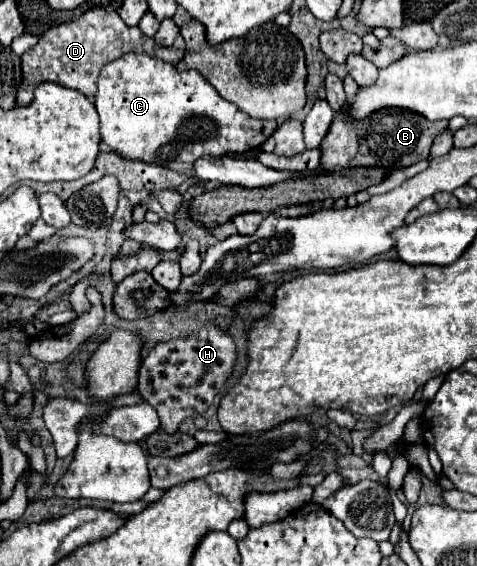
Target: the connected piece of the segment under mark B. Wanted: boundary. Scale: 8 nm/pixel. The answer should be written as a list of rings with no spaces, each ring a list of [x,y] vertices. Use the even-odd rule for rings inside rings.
[[[341,112],[335,114],[327,136],[321,142],[321,166],[325,170],[333,168],[353,168],[353,166],[411,166],[419,160],[429,158],[429,148],[433,138],[447,128],[447,122],[427,122],[417,114],[409,112],[373,112],[369,118],[359,122],[349,122]]]

